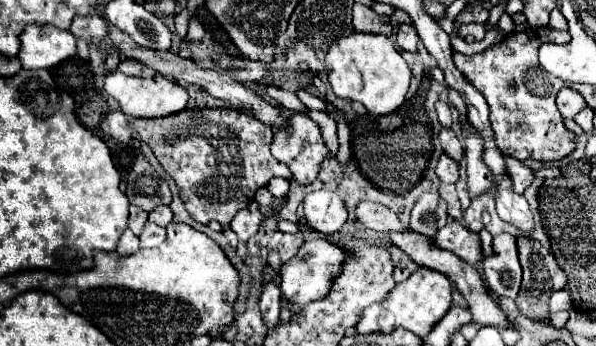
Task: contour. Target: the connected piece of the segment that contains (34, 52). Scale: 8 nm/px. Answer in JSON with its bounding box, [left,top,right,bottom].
[18,25,76,69]

